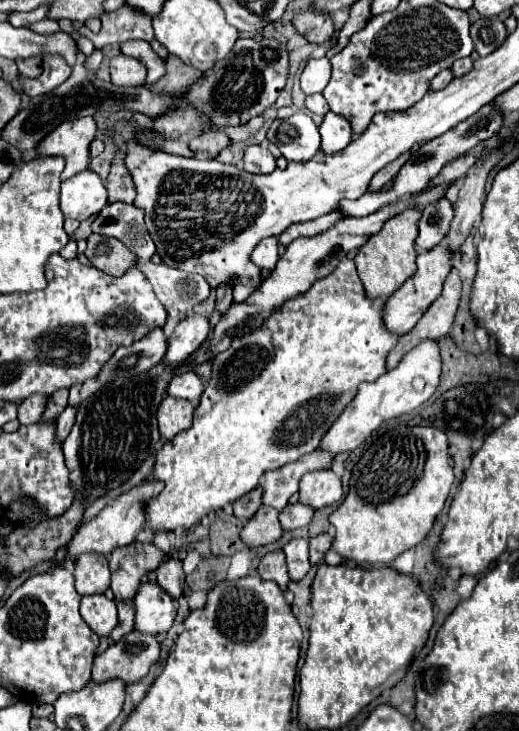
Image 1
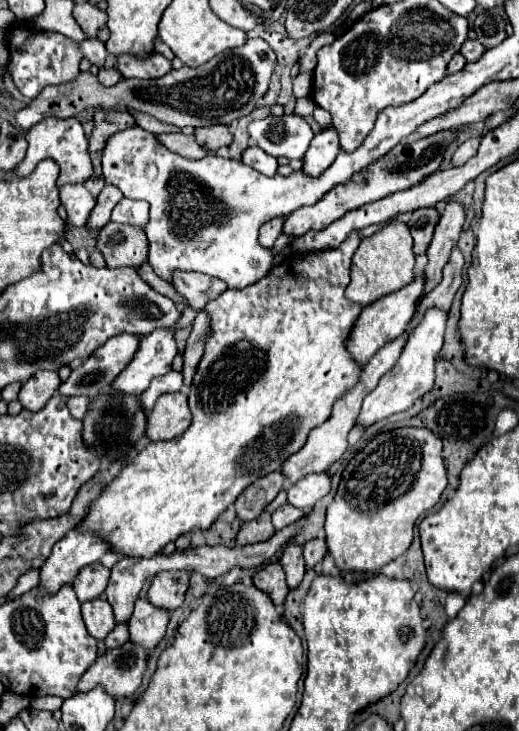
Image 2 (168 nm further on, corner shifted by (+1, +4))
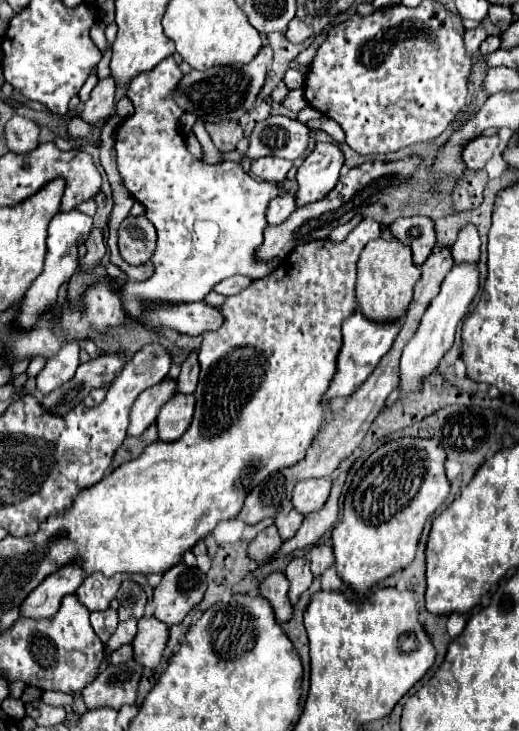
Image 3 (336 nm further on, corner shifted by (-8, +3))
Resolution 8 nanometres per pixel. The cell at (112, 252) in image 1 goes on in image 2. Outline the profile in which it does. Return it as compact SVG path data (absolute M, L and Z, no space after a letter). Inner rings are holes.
M109 222L99 230L95 248L103 254L107 268L123 268L147 262L149 242L143 230Z

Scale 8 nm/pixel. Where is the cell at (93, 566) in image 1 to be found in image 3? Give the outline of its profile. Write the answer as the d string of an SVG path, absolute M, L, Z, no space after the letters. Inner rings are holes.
M94 573L84 579L84 583L76 591L76 597L90 611L104 611L110 607L110 601L116 597L118 587L120 587L120 579Z

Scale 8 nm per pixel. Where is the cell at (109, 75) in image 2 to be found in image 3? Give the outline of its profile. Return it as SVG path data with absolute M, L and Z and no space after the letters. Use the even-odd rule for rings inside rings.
M110 77L100 79L98 85L92 89L90 99L84 103L84 111L82 111L82 119L86 123L98 123L98 121L106 121L108 117L114 115L114 91L116 85Z

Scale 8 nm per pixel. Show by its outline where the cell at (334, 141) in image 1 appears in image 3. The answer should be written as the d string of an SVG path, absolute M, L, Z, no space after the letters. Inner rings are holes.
M316 143L314 151L304 159L304 163L296 173L296 181L298 181L296 205L304 207L308 203L324 199L334 189L342 165L344 165L344 157L338 145Z

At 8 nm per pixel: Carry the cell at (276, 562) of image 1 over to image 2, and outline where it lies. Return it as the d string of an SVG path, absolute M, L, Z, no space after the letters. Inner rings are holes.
M279 562L265 564L263 568L259 568L253 574L253 584L259 590L267 592L277 606L281 606L285 602L285 596L289 592L289 586L285 582L285 570L283 570L283 566Z

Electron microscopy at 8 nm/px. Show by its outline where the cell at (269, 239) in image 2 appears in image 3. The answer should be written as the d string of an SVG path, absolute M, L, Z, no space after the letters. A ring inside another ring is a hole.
M286 191L270 201L268 211L266 211L266 219L270 225L280 225L280 221L284 221L284 217L288 217L294 209L296 209L296 199L292 193Z

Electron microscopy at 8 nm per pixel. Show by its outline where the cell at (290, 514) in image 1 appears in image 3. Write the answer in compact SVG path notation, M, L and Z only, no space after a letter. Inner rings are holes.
M286 505L286 507L276 515L274 525L278 527L278 533L280 533L282 541L286 541L286 539L290 539L290 537L296 535L296 531L298 531L300 525L302 525L302 519L304 519L304 517L302 517L300 513L296 513L296 509L292 509L290 505Z

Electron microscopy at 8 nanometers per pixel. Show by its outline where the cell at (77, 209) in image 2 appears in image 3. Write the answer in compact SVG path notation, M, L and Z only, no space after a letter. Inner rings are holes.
M78 209L68 211L68 213L58 213L50 221L50 227L48 227L48 253L46 253L46 261L44 261L44 271L36 277L36 281L32 281L32 285L24 293L24 299L20 301L20 309L18 309L16 319L14 319L14 325L18 329L30 331L36 325L36 321L40 321L40 317L54 307L56 293L58 293L60 285L64 281L68 281L74 275L76 267L78 267L78 247L82 243L86 243L86 239L90 237L92 227L94 227L92 217L78 211Z

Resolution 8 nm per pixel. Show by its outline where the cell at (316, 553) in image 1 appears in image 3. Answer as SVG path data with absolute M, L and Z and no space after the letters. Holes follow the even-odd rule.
M318 543L318 545L310 547L308 555L312 561L312 573L314 575L322 575L328 567L334 565L334 553L332 553L330 543Z

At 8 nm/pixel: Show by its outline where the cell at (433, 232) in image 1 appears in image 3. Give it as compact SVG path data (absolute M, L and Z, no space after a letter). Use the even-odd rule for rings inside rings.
M400 217L390 225L392 237L412 249L412 261L422 265L436 245L432 219L428 217Z

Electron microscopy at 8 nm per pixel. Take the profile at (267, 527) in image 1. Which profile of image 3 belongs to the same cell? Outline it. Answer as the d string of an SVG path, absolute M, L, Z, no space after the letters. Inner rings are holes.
M270 525L252 539L252 543L248 547L248 557L256 563L264 563L270 557L274 557L274 553L280 549L280 545L282 545L282 539L278 535L278 529L274 525Z

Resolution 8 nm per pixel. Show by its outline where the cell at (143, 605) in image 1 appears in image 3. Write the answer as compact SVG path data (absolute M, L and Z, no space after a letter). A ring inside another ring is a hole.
M142 617L138 621L138 633L132 641L134 661L146 669L154 669L160 663L162 651L168 641L168 627L154 617Z

